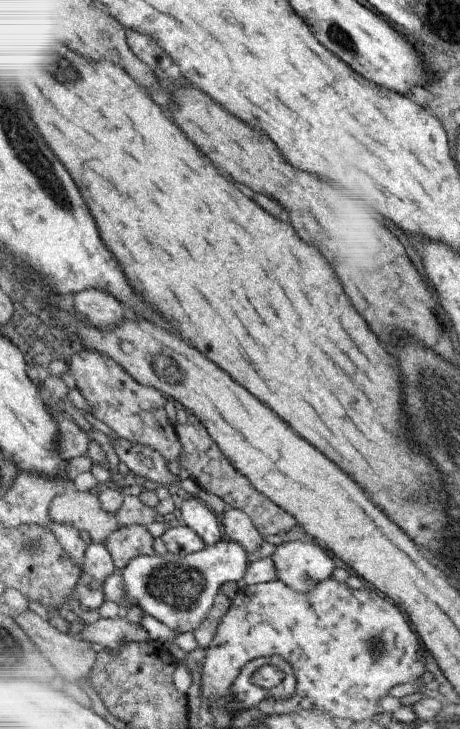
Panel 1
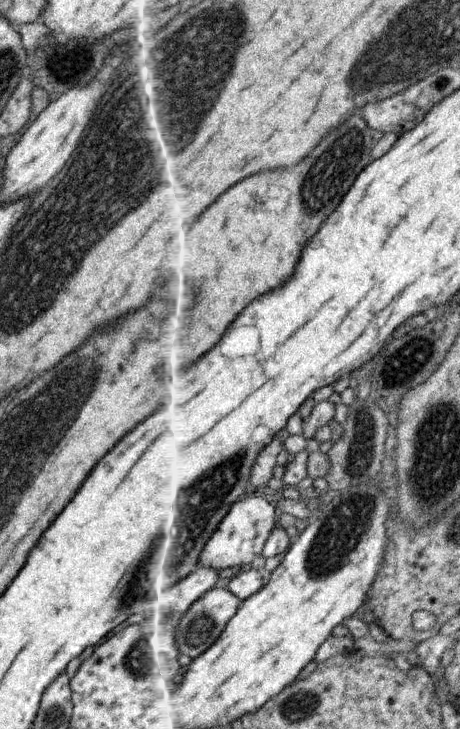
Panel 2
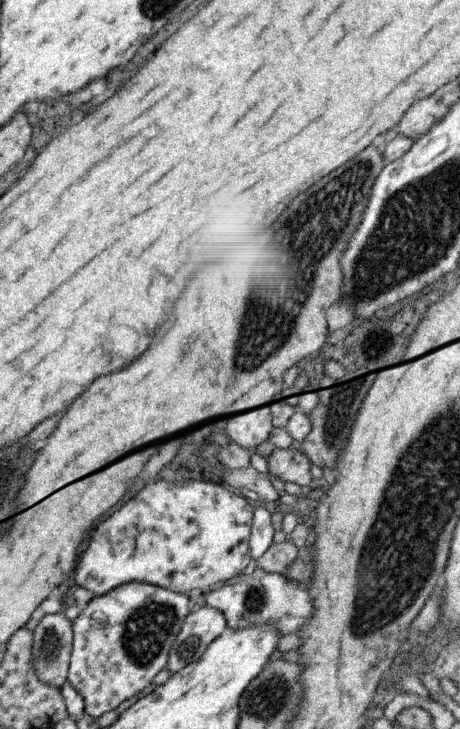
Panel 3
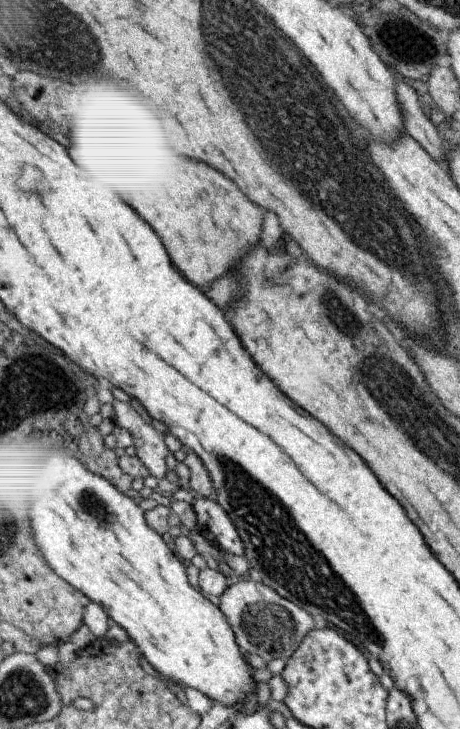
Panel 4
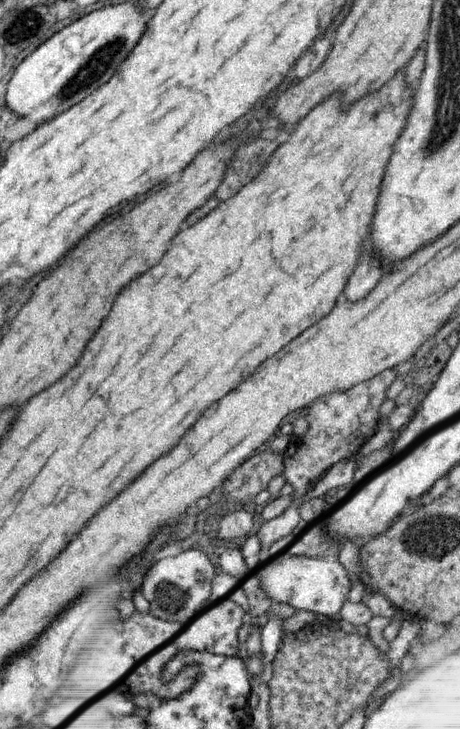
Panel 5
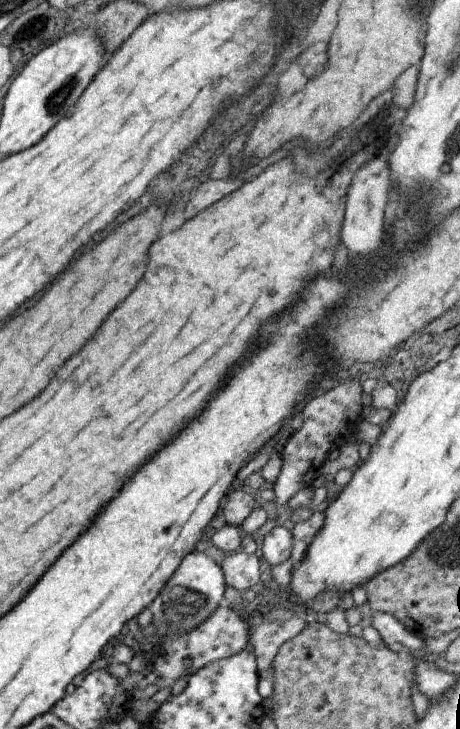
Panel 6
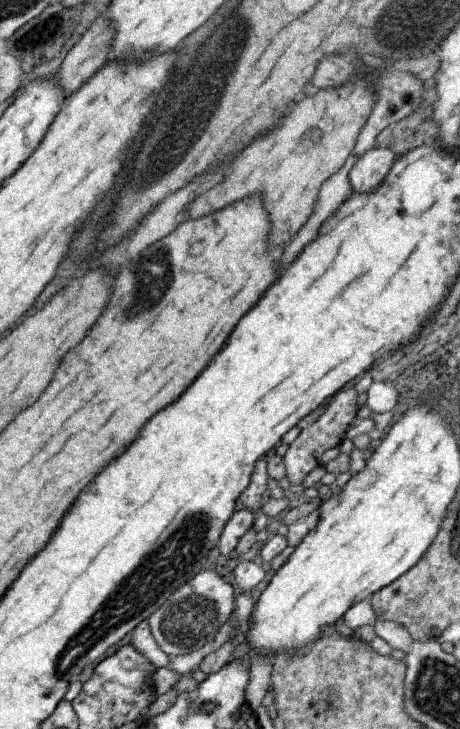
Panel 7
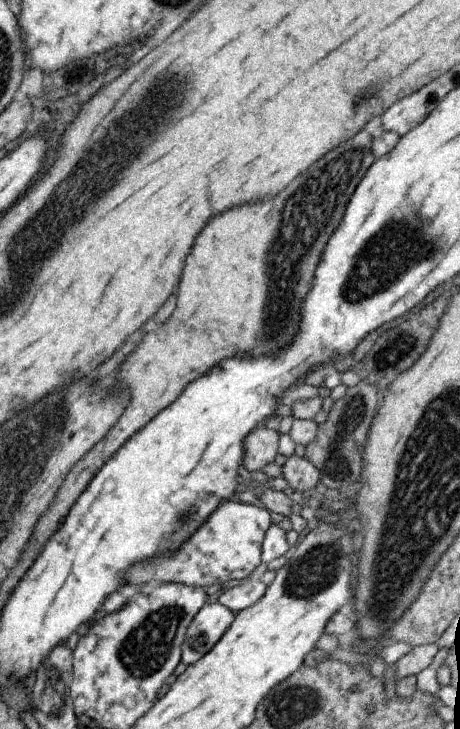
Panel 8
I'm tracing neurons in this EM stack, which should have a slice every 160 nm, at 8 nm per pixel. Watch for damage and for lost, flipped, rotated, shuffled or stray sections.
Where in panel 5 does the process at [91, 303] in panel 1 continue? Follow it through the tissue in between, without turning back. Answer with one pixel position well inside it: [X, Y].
[368, 273]

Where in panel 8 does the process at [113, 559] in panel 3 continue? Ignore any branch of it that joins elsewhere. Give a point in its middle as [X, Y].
[228, 547]

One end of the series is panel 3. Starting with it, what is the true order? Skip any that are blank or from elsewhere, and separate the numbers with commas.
3, 8, 2, 4, 7, 6, 5, 1

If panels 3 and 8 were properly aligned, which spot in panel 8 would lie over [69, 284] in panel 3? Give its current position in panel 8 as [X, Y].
[67, 279]

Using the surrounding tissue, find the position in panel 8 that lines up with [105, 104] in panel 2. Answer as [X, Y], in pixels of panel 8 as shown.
[105, 100]

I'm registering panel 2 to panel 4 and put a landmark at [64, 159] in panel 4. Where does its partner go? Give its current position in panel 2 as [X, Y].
[395, 155]

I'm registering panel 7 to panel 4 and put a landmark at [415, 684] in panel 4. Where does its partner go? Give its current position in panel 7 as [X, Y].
[44, 684]

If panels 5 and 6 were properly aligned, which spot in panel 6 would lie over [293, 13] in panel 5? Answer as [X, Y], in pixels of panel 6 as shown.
[291, 10]

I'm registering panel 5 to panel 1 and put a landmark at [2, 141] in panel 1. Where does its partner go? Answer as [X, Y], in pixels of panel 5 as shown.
[459, 145]

